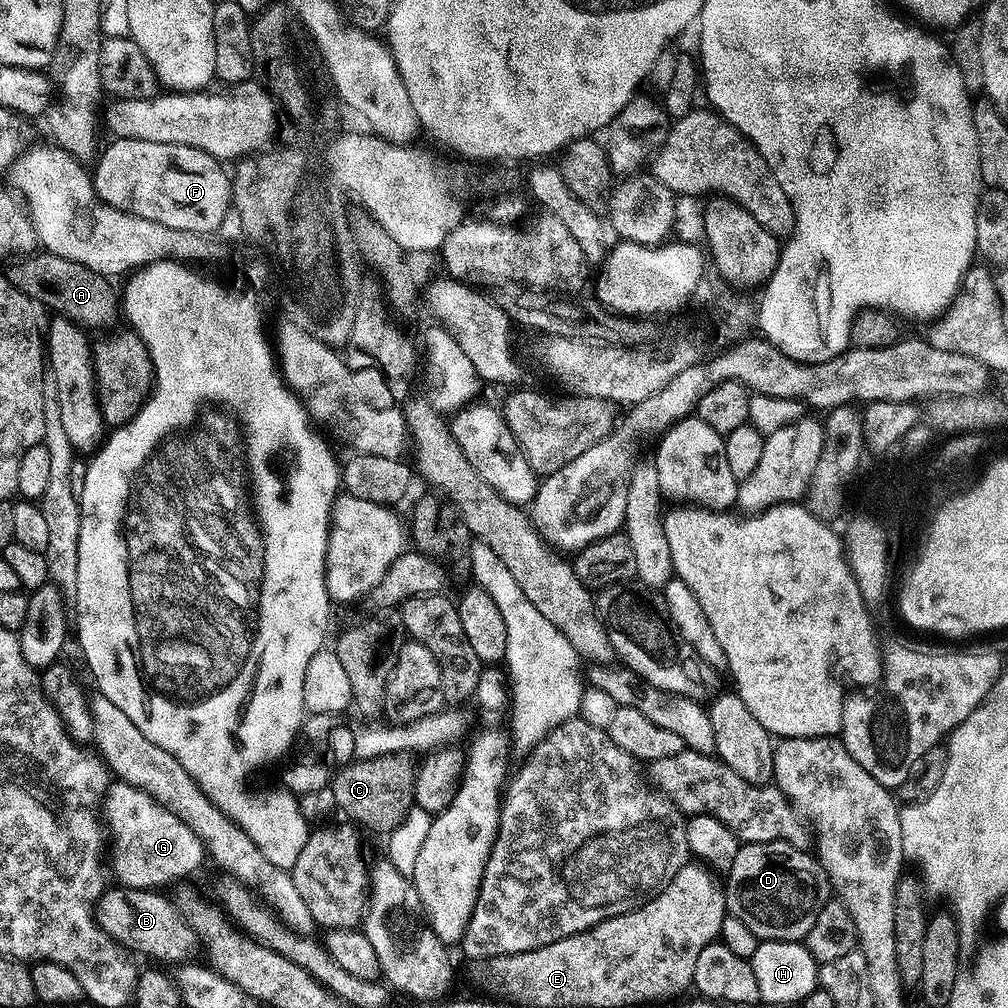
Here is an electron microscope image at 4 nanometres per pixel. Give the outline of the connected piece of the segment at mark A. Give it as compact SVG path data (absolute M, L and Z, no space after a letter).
M37 251L35 254L29 254L23 258L16 258L7 265L8 269L3 269L2 275L8 279L10 286L22 290L37 305L45 304L51 311L58 316L65 316L73 324L79 324L85 329L100 328L103 324L111 322L115 316L118 316L118 296L112 293L109 277L99 276L94 270L82 266L78 262L70 262L70 258L62 258L53 252Z

